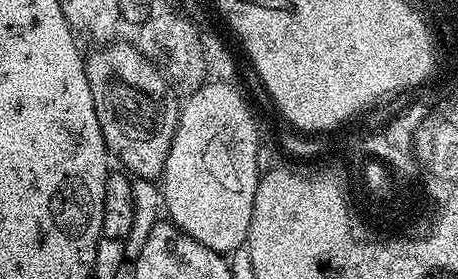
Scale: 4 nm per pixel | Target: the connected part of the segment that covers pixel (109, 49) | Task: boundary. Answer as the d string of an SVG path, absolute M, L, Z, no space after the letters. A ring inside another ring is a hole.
M107 42L96 52L87 52L85 63L97 122L107 143L108 153L120 160L132 177L158 181L165 170L171 143L175 137L177 116L174 111L163 112L167 92L163 89L164 73L155 61L134 43Z

